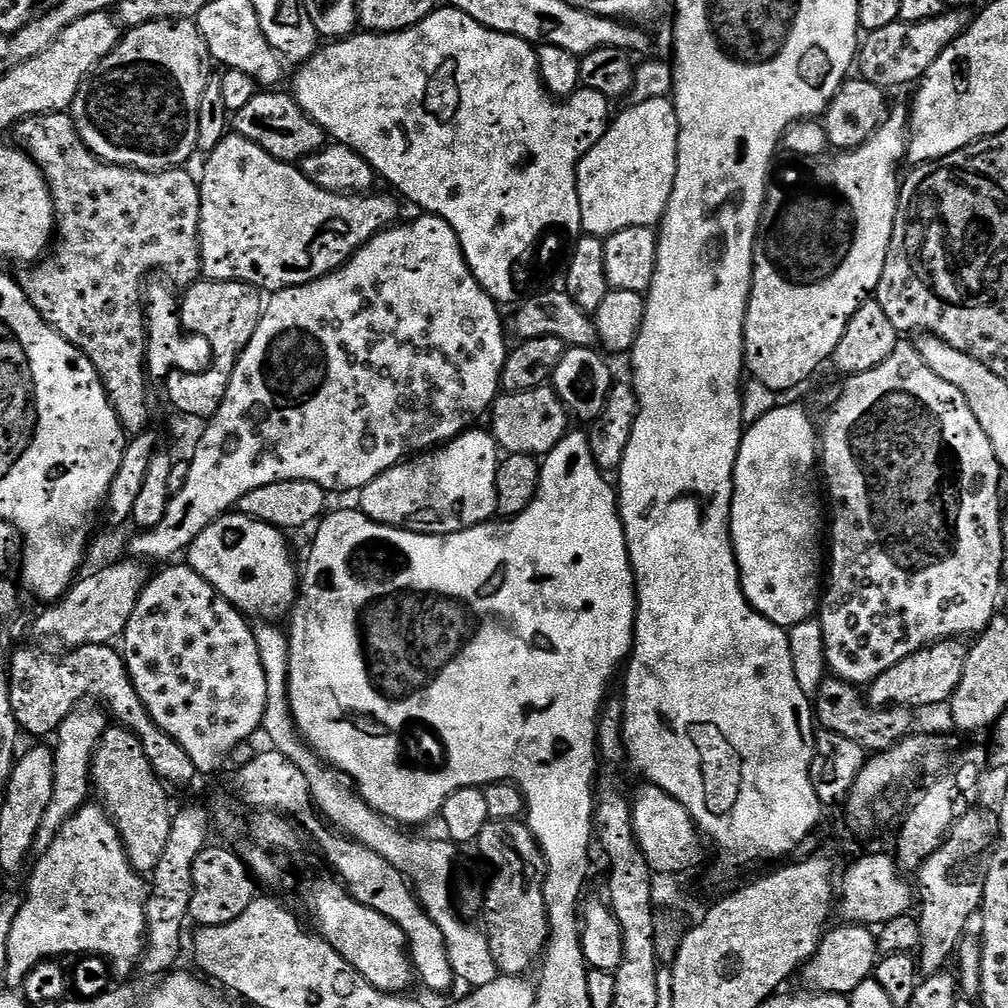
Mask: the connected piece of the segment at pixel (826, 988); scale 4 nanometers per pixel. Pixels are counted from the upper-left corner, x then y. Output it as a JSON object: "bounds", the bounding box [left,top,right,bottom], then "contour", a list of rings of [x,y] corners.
{"bounds":[802,922,878,997],"contour":[[[851,922],[841,923],[841,928],[833,927],[831,930],[823,933],[818,950],[811,956],[807,964],[803,965],[802,976],[813,991],[833,992],[839,996],[851,997],[862,982],[866,982],[876,970],[876,961],[878,959],[878,936],[871,927],[862,924],[853,924]]]}

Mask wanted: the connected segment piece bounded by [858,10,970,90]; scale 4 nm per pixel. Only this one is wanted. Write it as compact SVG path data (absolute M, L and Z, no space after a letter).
M946 10L938 18L930 18L930 22L907 24L896 20L890 26L882 26L882 30L867 33L858 48L859 75L885 90L900 88L903 84L915 85L938 60L939 55L963 34L969 23L967 11Z

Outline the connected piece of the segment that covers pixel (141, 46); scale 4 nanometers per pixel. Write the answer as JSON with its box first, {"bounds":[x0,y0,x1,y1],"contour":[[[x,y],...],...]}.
{"bounds":[70,20,214,172],"contour":[[[159,20],[158,22],[143,24],[137,28],[129,28],[121,35],[120,43],[116,45],[116,49],[100,63],[94,75],[85,80],[84,85],[78,90],[70,109],[72,121],[76,124],[76,129],[84,145],[106,164],[117,164],[120,168],[137,168],[140,172],[166,172],[169,168],[187,165],[187,160],[191,156],[197,155],[198,106],[202,106],[202,94],[206,94],[208,89],[210,83],[208,71],[211,68],[214,68],[214,61],[208,52],[202,34],[192,20]]]}

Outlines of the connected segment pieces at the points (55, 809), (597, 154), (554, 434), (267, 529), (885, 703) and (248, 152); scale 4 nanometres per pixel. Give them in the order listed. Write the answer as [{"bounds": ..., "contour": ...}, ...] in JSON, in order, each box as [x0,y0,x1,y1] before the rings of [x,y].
[{"bounds":[35,702,109,853],"contour":[[[85,702],[74,709],[56,729],[54,733],[54,741],[56,740],[56,744],[54,743],[54,798],[50,798],[50,806],[46,806],[46,815],[42,817],[42,826],[36,835],[35,851],[37,853],[50,850],[50,842],[54,842],[62,826],[66,826],[66,822],[79,808],[89,803],[90,793],[94,788],[92,759],[102,734],[109,726],[109,713],[95,703]]]},{"bounds":[576,99,680,238],"contour":[[[671,99],[642,100],[631,105],[620,117],[609,123],[602,138],[580,160],[576,168],[578,202],[582,210],[582,229],[589,237],[607,238],[618,230],[634,226],[656,228],[664,218],[678,166],[680,123],[676,105]]]},{"bounds":[490,386,570,458],"contour":[[[545,386],[526,390],[525,392],[510,392],[497,396],[496,403],[490,409],[492,437],[501,449],[508,454],[526,454],[543,458],[562,442],[562,438],[570,431],[570,413],[568,407],[557,396],[555,388]]]},{"bounds":[186,514,301,622],"contour":[[[225,514],[219,520],[215,520],[198,538],[188,547],[186,563],[189,568],[195,570],[199,576],[206,578],[218,594],[226,599],[245,616],[259,619],[264,622],[280,622],[280,619],[291,613],[297,599],[301,577],[298,575],[298,564],[288,549],[288,540],[281,529],[263,524],[261,520],[252,520],[249,516],[239,514]]]},{"bounds":[866,639,969,710],"contour":[[[963,639],[940,640],[929,648],[918,650],[902,662],[890,666],[878,678],[867,685],[866,699],[873,708],[887,710],[889,708],[932,708],[935,704],[947,705],[951,701],[954,690],[958,690],[958,682],[962,682],[962,674],[966,670],[966,658],[969,645]]]},{"bounds":[199,134,401,294],"contour":[[[235,134],[224,136],[222,142],[218,142],[218,146],[214,151],[207,153],[205,160],[208,161],[204,164],[204,180],[202,176],[202,179],[199,181],[200,267],[202,269],[203,279],[205,280],[248,283],[250,286],[259,288],[268,294],[280,292],[284,288],[309,284],[318,278],[330,275],[331,272],[337,272],[362,245],[370,242],[378,233],[384,231],[384,229],[393,227],[401,219],[401,201],[395,195],[392,195],[393,197],[376,196],[377,194],[350,196],[339,192],[327,192],[318,186],[314,186],[314,182],[310,182],[310,178],[306,178],[295,163],[274,158],[270,154],[266,154],[266,150],[262,150],[262,146],[254,146],[254,142],[250,142],[246,138]]]}]

